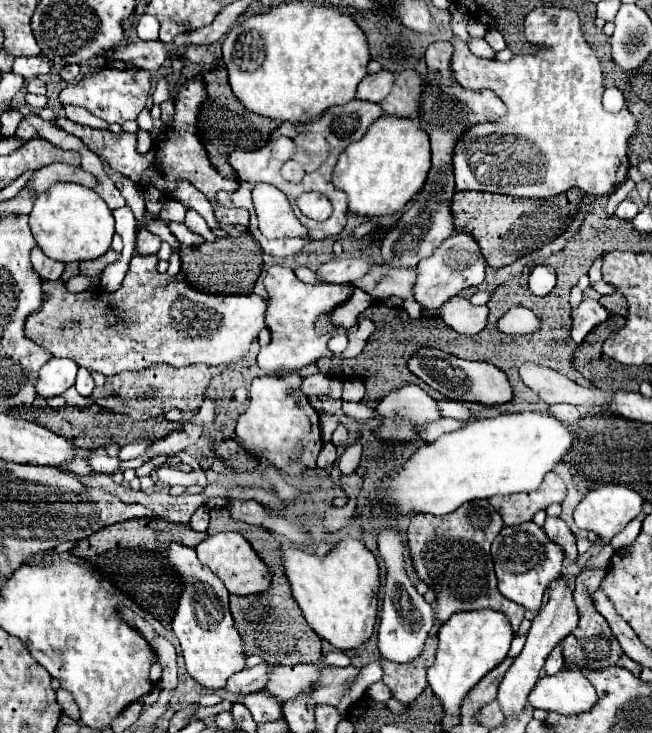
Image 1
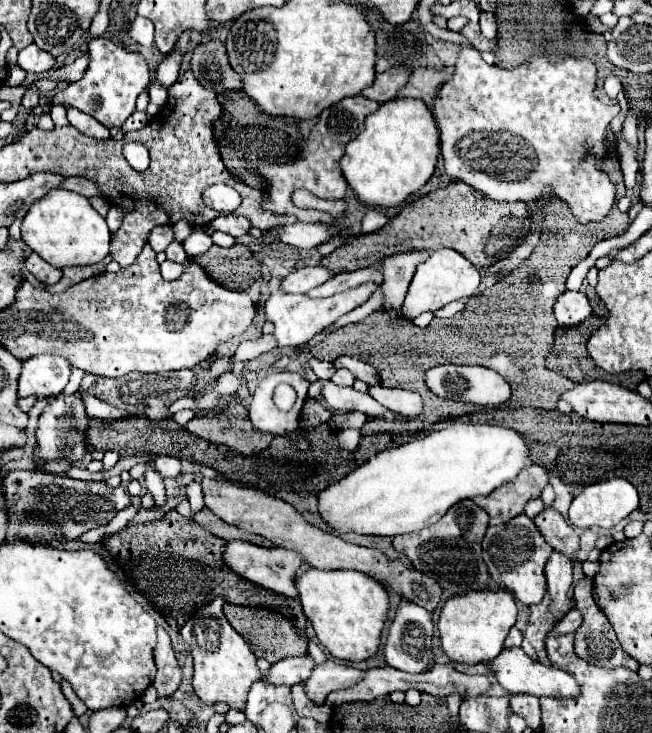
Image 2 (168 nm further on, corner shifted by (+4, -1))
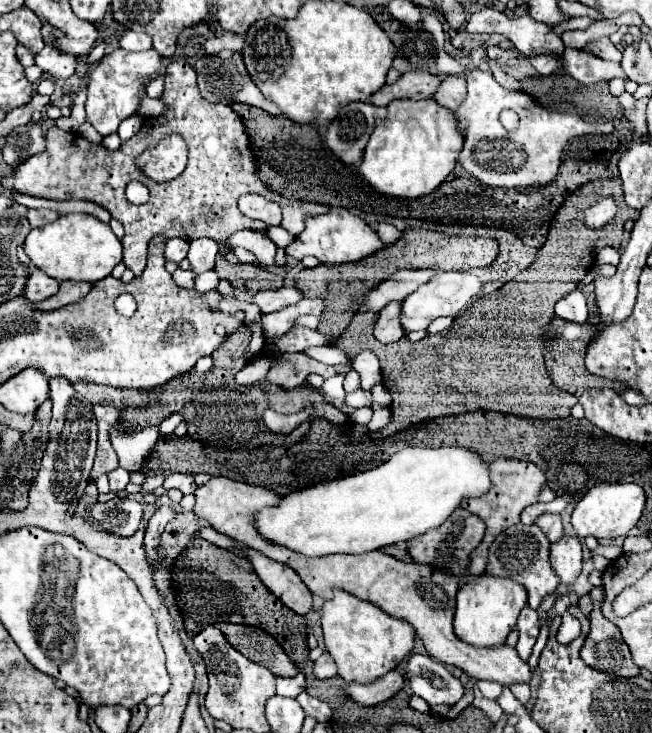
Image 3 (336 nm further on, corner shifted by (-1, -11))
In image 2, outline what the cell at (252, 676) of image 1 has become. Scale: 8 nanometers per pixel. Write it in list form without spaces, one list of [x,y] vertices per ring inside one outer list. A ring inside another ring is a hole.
[[[309,654],[299,656],[299,658],[289,658],[289,660],[273,664],[271,670],[269,670],[269,676],[265,676],[263,682],[289,684],[289,686],[301,684],[311,676],[313,668],[315,668],[315,662],[313,662],[313,658]]]

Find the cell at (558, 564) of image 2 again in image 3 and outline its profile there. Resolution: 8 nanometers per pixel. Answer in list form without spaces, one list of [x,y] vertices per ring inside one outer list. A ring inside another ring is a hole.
[[[566,536],[550,548],[550,564],[560,578],[560,584],[574,584],[582,570],[582,546],[576,536]]]

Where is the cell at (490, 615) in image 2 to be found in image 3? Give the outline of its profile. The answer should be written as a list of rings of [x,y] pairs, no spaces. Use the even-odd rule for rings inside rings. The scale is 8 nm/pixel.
[[[484,574],[478,580],[472,580],[458,590],[454,634],[470,646],[488,646],[488,648],[502,646],[506,644],[508,634],[514,630],[518,614],[524,606],[526,606],[526,590],[522,584]]]

